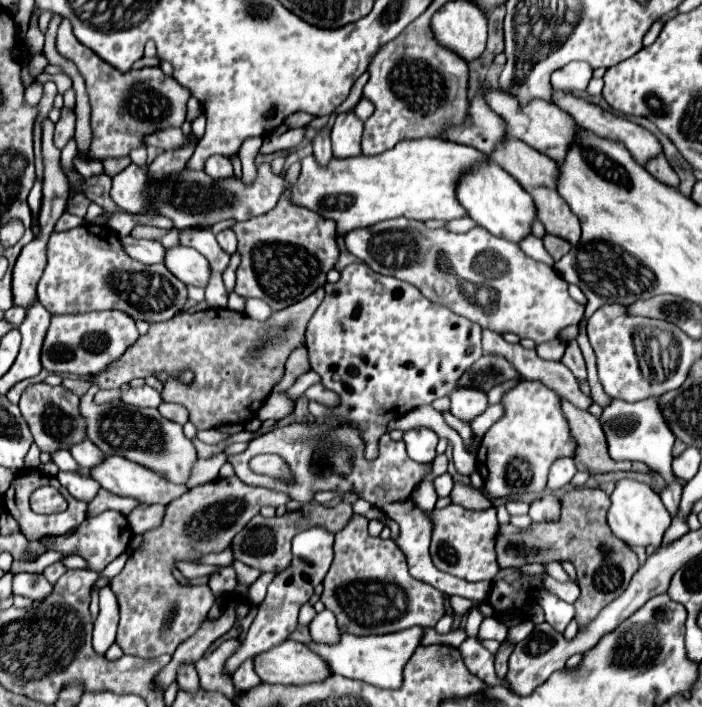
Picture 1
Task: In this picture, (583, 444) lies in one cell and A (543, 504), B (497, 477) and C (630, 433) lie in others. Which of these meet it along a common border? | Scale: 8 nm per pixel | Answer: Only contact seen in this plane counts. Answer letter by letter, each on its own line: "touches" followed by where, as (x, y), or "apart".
A: apart
B: touches (569, 426)
C: touches (619, 460)

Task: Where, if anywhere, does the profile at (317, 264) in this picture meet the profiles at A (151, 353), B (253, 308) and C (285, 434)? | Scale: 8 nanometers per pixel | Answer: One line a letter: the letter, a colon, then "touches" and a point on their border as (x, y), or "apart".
A: touches (299, 300)
B: touches (263, 301)
C: apart

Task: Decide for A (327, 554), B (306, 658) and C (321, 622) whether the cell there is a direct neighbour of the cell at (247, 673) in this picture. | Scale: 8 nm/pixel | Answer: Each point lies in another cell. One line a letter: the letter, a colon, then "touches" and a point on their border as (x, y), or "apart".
A: touches (241, 664)
B: touches (255, 671)
C: apart

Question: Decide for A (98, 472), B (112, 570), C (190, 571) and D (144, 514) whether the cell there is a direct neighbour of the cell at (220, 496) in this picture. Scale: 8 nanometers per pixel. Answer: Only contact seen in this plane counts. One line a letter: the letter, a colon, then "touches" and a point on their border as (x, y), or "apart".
A: touches (176, 497)
B: touches (123, 567)
C: touches (184, 560)
D: touches (160, 522)

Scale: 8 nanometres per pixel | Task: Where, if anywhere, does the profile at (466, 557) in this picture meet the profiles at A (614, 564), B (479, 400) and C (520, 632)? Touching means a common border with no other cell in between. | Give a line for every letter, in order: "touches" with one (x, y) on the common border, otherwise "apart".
A: touches (494, 547)
B: apart
C: apart

